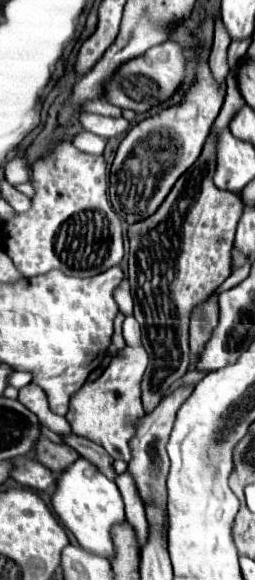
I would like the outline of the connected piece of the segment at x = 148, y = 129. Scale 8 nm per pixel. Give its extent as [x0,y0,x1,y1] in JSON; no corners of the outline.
[110,20,224,224]

